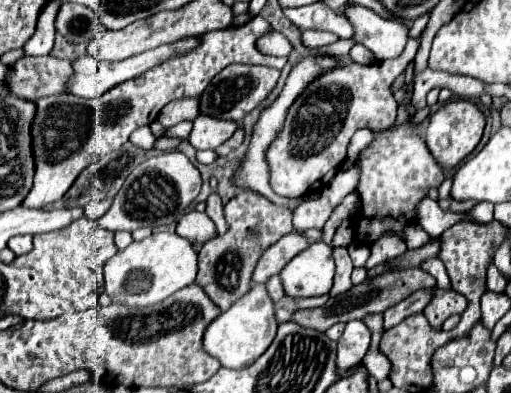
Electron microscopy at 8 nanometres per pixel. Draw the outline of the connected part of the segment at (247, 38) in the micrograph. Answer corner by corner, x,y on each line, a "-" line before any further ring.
254,16
250,22
234,28
206,32
202,44
184,56
172,58
142,76
118,84
100,98
74,98
74,94
48,96
40,100
40,110
32,122
32,150
34,150
34,186
26,194
24,208
44,208
60,200
66,190
72,186
76,176
84,166
92,162
96,154
104,156
112,150
118,150
130,134
146,124
152,124
160,110
180,98
200,96
208,82
230,64
262,64
276,70
282,70
286,58
266,56
256,48
256,42
270,34
272,26
262,18

